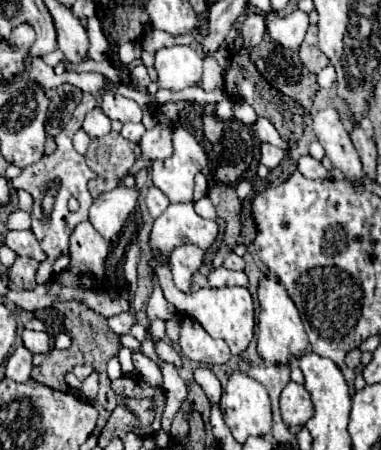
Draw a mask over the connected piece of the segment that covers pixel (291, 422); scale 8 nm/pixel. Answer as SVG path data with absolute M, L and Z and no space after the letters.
M288 382L280 396L280 410L286 426L304 426L314 414L308 390L302 384Z

